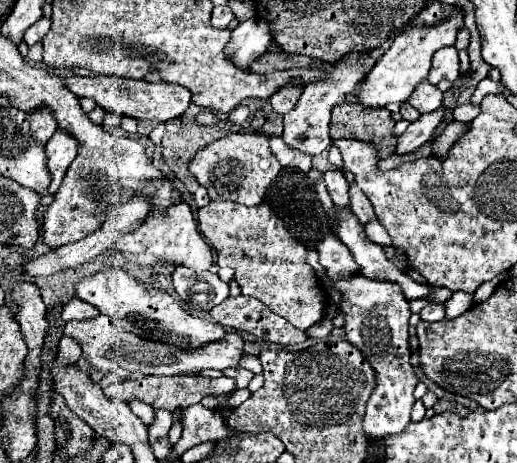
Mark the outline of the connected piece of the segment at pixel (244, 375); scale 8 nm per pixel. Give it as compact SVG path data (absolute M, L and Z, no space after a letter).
M232 366L232 368L226 368L224 370L224 376L230 376L236 380L236 388L246 388L248 382L254 378L254 374L242 366Z

